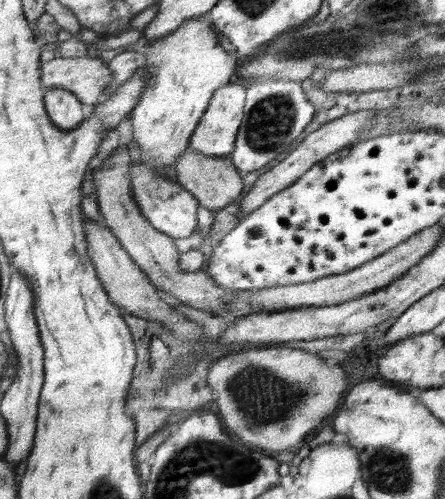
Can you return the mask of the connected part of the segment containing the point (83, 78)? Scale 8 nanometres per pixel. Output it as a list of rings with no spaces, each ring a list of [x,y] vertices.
[[[89,55],[79,58],[56,56],[41,66],[41,76],[45,90],[68,90],[88,107],[93,107],[103,96],[105,88],[110,83],[113,84],[108,63]]]

